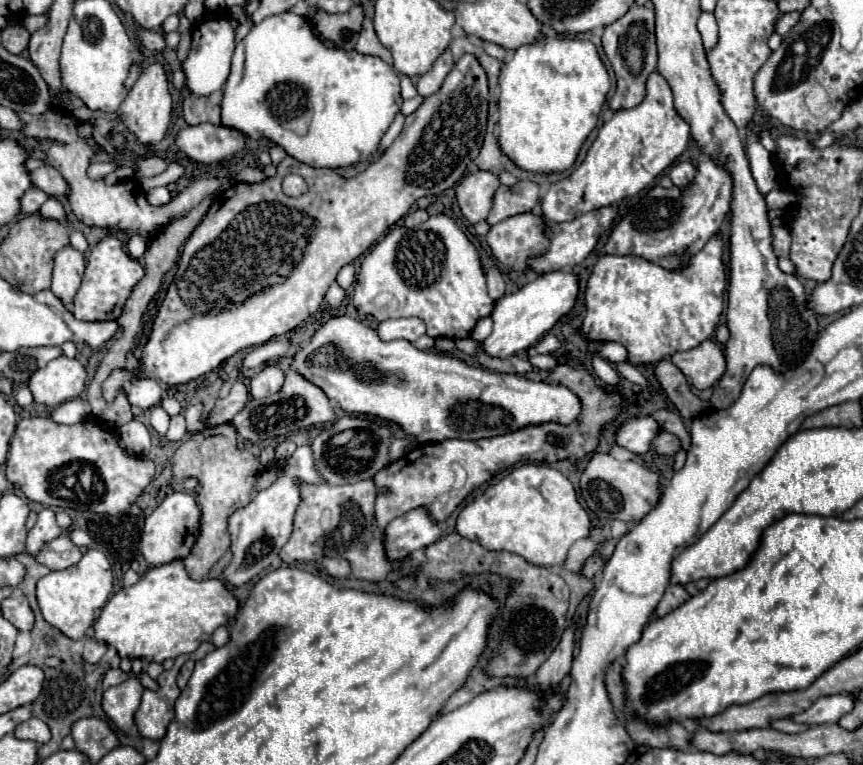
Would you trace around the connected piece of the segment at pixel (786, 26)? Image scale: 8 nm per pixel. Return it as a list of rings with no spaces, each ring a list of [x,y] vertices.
[[[787,12],[787,14],[783,14],[779,20],[777,20],[777,26],[775,26],[775,30],[777,30],[777,34],[781,34],[781,36],[785,36],[797,22],[799,22],[799,12]]]

